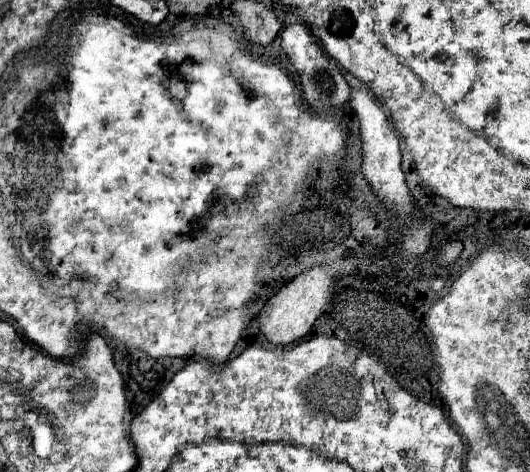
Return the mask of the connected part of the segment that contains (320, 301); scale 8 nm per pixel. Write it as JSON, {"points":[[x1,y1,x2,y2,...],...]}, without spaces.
{"points":[[324,264,316,266,298,278,294,278,290,284,284,284,262,308,258,322,260,322,260,332,266,336,268,342,274,346,288,346,302,336,306,336,316,322,316,318,324,312,326,304,330,302,330,286,334,284,334,268]]}

